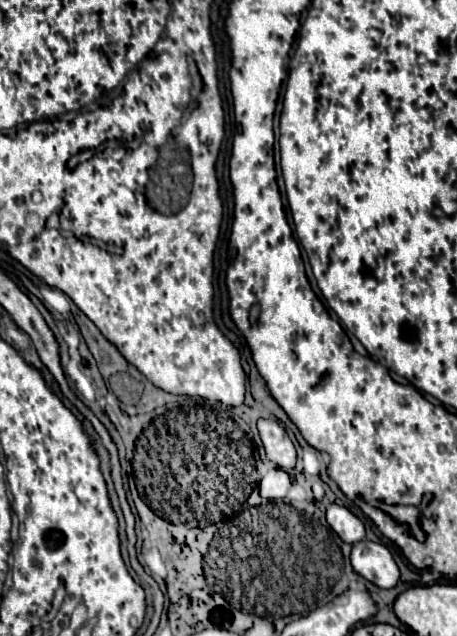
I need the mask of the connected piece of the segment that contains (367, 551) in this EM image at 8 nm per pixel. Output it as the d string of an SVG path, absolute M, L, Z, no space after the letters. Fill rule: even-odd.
M359 541L351 551L351 567L369 583L391 589L399 581L399 567L387 547L373 541Z

